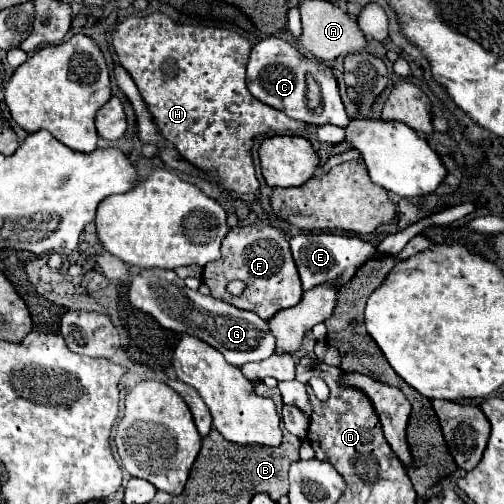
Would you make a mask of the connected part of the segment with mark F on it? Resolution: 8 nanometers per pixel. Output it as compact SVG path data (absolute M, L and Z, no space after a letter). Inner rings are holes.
M264 224L230 228L222 240L222 258L204 266L202 282L208 284L212 296L222 298L236 308L256 312L262 320L272 318L284 308L292 308L300 302L304 292L284 230ZM232 280L242 280L246 284L240 296L232 296L228 292L228 284Z

